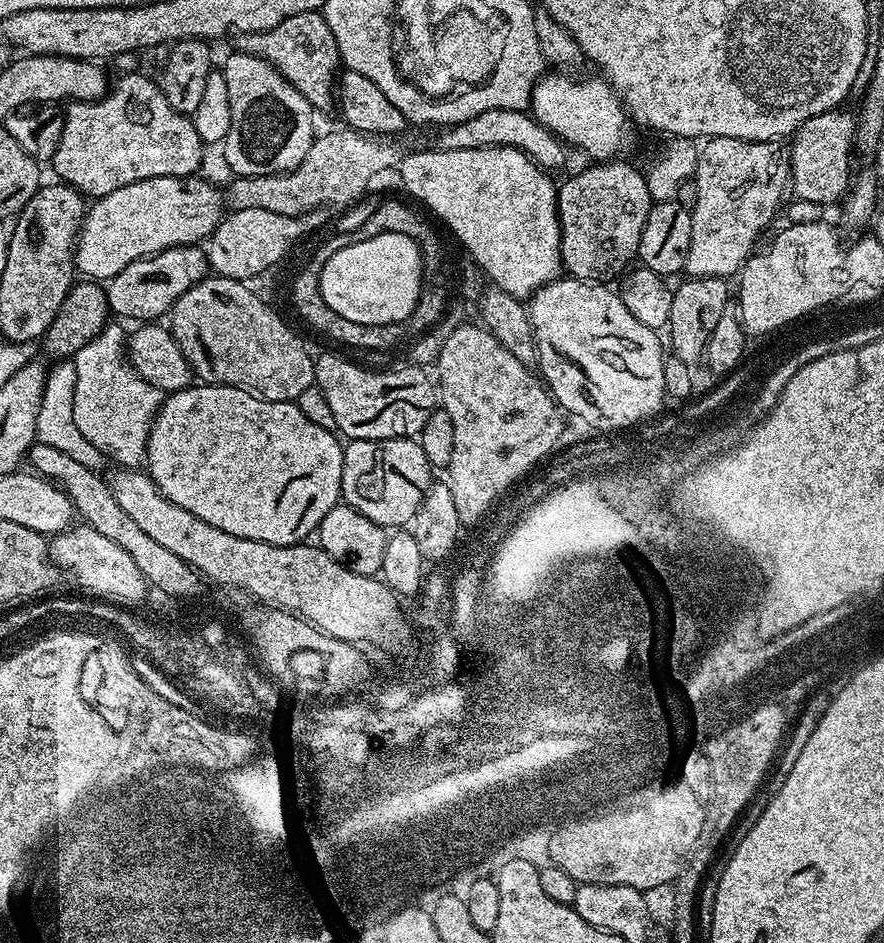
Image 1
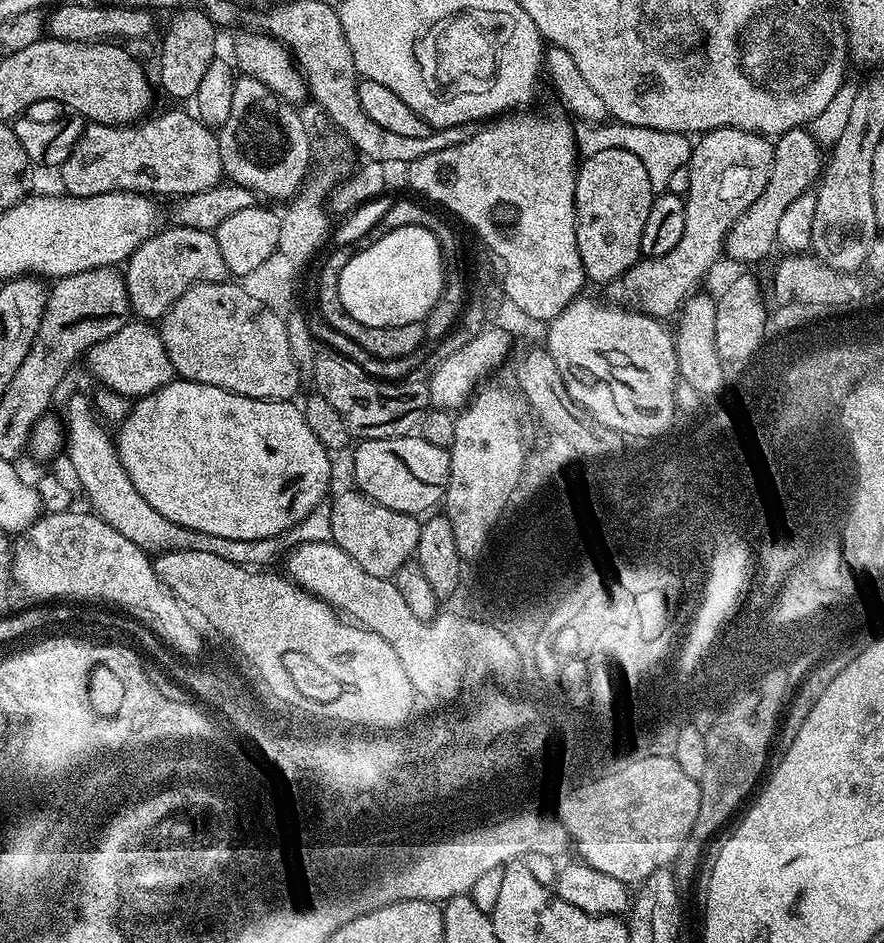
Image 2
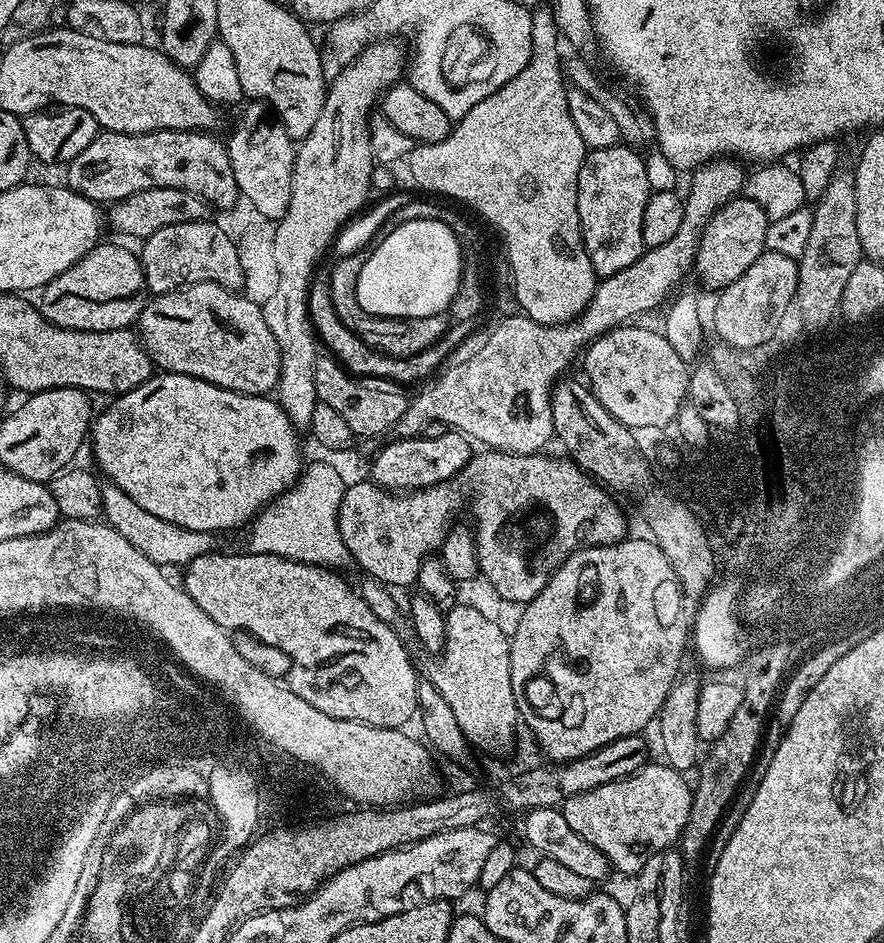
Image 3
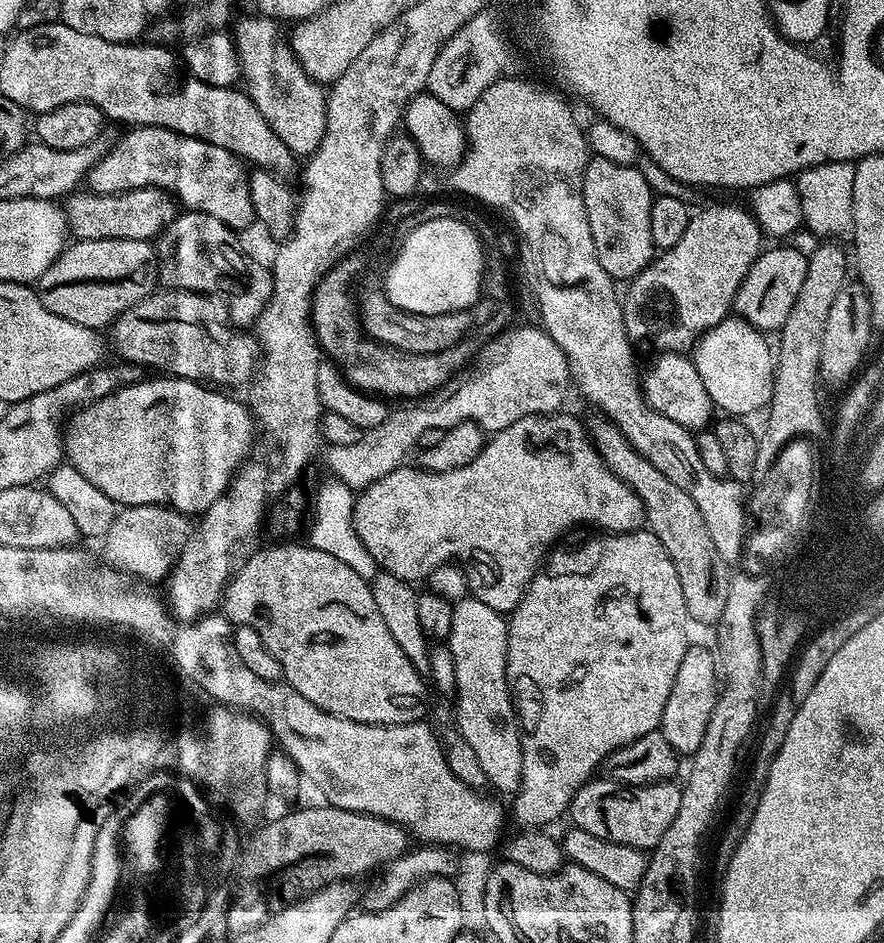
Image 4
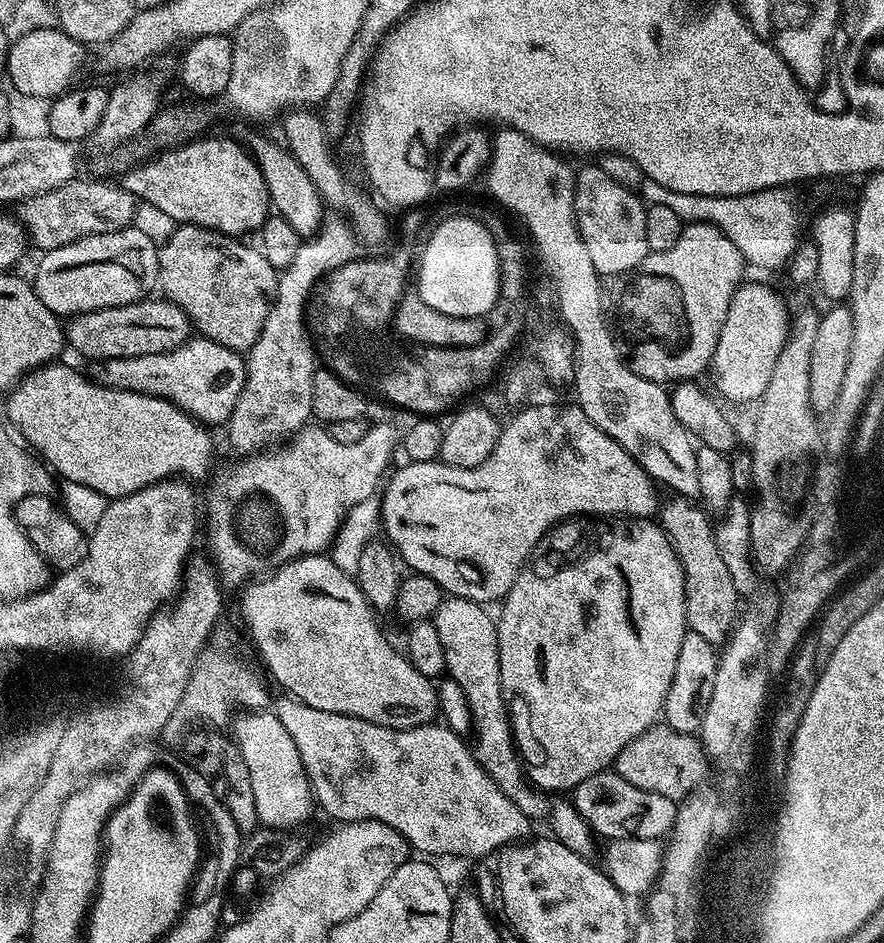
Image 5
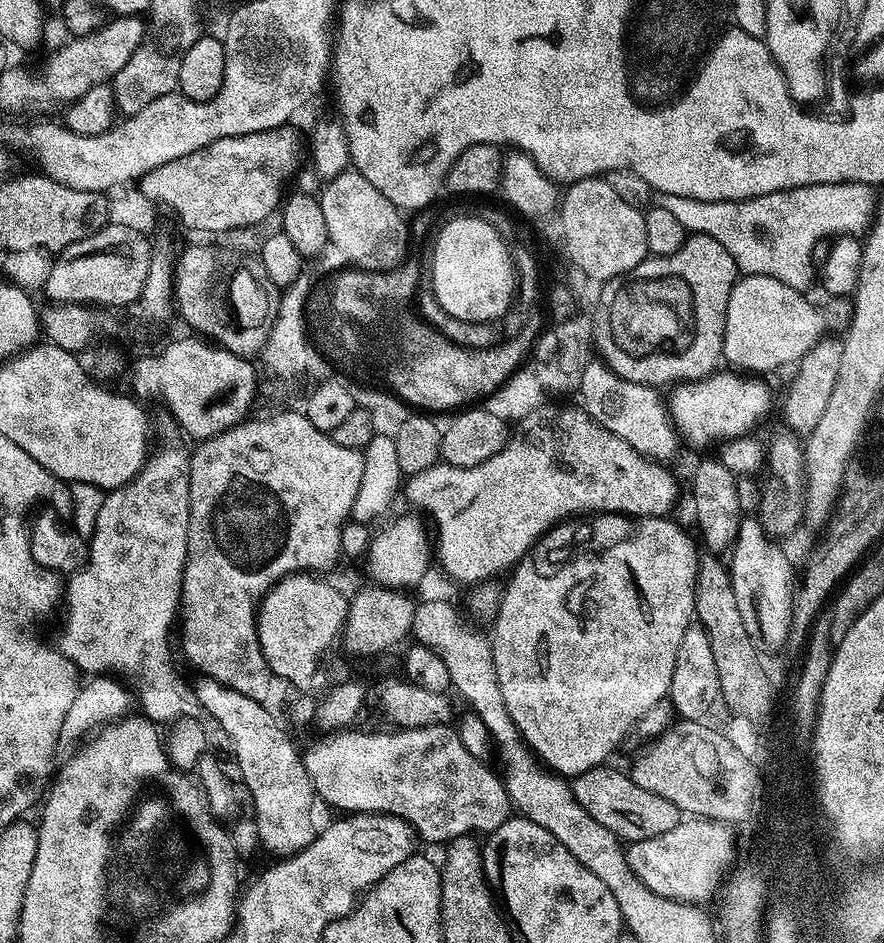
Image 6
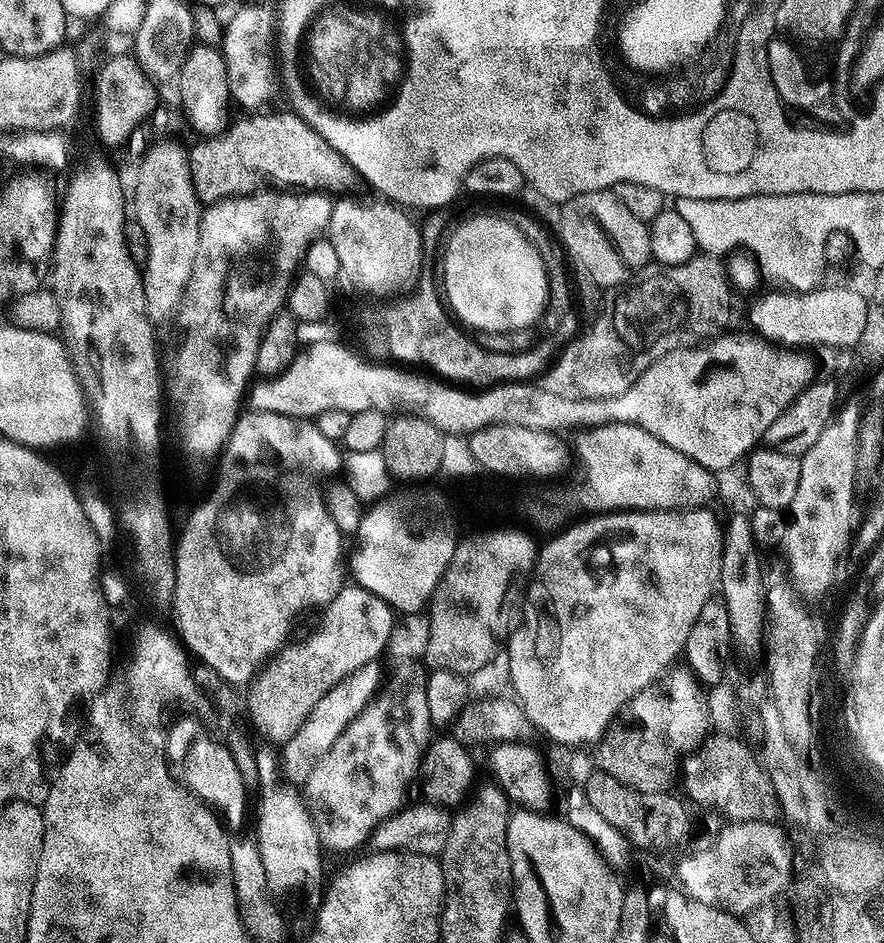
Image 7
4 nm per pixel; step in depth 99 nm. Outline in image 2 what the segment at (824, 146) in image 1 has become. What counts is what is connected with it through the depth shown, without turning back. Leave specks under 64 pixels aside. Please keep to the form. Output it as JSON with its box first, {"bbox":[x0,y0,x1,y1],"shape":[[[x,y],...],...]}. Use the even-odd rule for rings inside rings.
{"bbox":[726,127,825,264],"shape":[[[807,127],[791,128],[775,137],[772,150],[772,173],[766,190],[762,190],[754,206],[744,211],[742,218],[738,218],[729,230],[726,256],[732,260],[745,260],[746,263],[752,264],[755,260],[762,259],[771,248],[773,250],[777,239],[778,222],[781,221],[786,206],[800,195],[807,193],[819,181],[825,163],[825,153]]]}

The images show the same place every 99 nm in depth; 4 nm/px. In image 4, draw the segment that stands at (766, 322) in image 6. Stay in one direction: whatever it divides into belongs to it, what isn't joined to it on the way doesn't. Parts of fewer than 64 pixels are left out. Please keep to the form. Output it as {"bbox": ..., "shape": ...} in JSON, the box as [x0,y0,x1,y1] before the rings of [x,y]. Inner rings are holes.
{"bbox":[691,316,774,418],"shape":[[[727,316],[724,318],[723,322],[719,323],[718,326],[712,327],[708,332],[705,332],[703,336],[697,340],[695,347],[692,349],[691,360],[695,366],[695,369],[698,370],[698,376],[702,378],[702,384],[706,387],[706,392],[710,394],[710,398],[713,402],[713,405],[720,411],[724,410],[724,414],[734,417],[734,418],[744,418],[744,415],[750,414],[758,409],[761,411],[765,409],[770,403],[770,398],[773,392],[772,381],[774,380],[774,356],[772,353],[772,348],[770,348],[766,342],[767,337],[760,332],[759,329],[753,327],[752,324],[746,323],[743,319],[737,316]]]}

